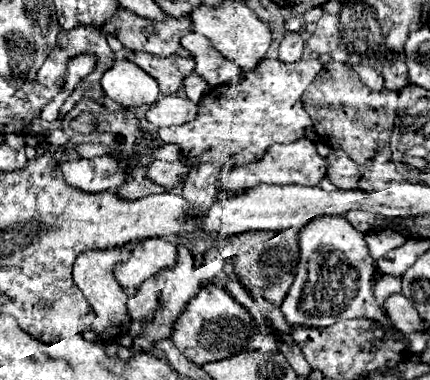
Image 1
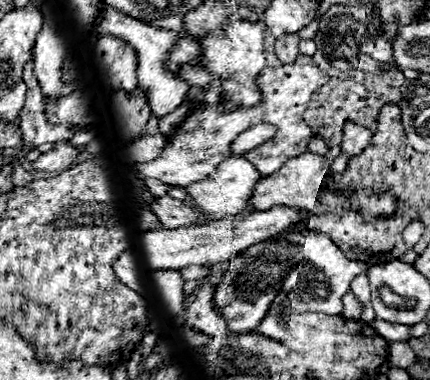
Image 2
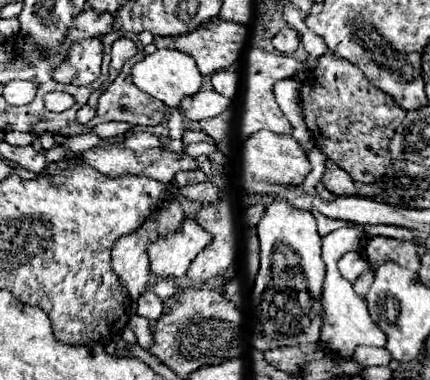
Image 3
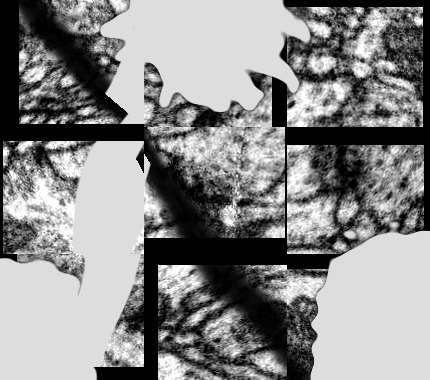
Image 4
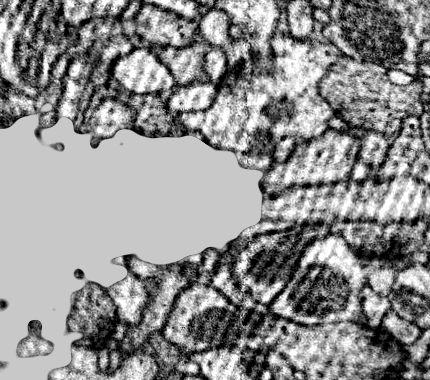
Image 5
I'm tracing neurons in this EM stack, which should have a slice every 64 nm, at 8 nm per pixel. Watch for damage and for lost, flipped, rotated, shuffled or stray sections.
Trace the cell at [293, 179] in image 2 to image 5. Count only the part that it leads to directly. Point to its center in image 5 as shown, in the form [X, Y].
[331, 157]

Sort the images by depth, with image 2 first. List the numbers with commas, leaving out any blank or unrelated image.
2, 5, 1, 4, 3

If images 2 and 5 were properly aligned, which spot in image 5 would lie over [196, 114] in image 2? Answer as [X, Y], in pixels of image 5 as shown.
[240, 70]

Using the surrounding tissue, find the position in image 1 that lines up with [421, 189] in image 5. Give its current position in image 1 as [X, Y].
[427, 191]

